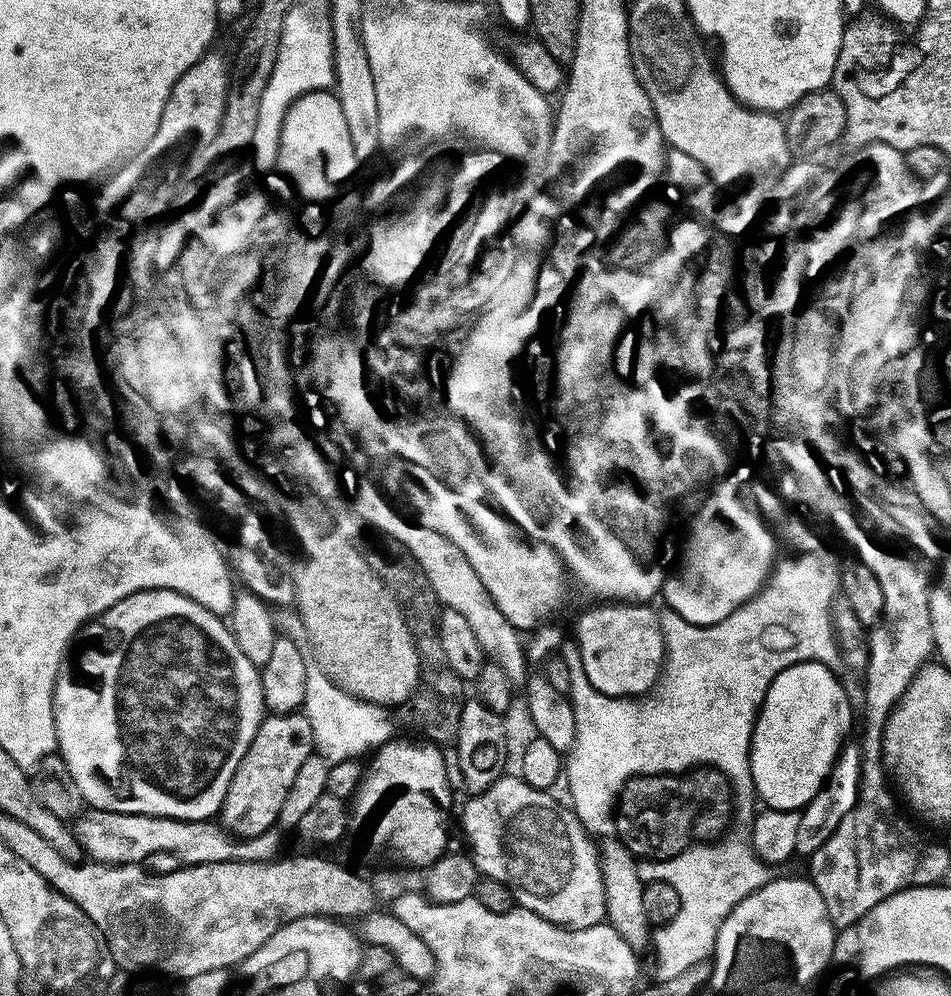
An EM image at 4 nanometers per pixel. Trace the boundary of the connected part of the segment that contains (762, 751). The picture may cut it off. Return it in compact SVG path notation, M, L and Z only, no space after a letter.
M802 662L782 670L770 682L749 746L755 795L764 808L803 810L831 774L852 724L852 704L836 675L818 662Z

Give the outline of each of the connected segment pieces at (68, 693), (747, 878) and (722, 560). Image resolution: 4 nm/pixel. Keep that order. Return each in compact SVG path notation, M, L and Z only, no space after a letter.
M165 588L130 594L122 598L122 602L110 606L110 610L106 610L95 620L89 620L80 629L74 647L66 663L61 667L60 675L56 677L52 709L56 723L58 755L74 778L80 791L81 801L89 809L101 808L107 812L122 814L146 814L175 820L206 821L211 821L224 807L224 799L230 782L238 770L238 762L242 762L250 742L254 742L254 734L266 715L257 665L252 664L250 658L242 654L242 650L238 650L238 642L234 642L231 627L198 602Z
M732 834L720 842L681 849L681 852L666 860L645 860L637 863L638 876L643 882L666 883L678 894L680 908L673 920L666 925L659 925L652 934L652 947L658 960L658 970L667 979L678 977L682 972L695 964L709 959L713 955L718 929L733 907L740 901L765 885L772 876L769 865L764 863L751 843Z
M752 484L741 496L728 496L725 500L718 501L713 508L711 503L704 503L690 522L692 533L689 534L688 541L687 536L683 541L674 571L664 582L662 600L668 603L665 605L686 622L697 624L701 628L722 622L722 618L726 618L735 608L755 596L764 587L778 560L776 536L772 533L764 512L772 516L779 508L782 508L779 491L775 487L767 488L764 484Z

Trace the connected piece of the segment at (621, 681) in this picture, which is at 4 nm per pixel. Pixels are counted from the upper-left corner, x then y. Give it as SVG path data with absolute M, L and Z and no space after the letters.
M600 602L595 605L597 608L588 608L584 613L581 614L580 617L576 620L576 648L575 651L578 653L580 661L582 662L582 670L586 674L586 678L590 682L590 686L594 686L594 690L598 690L602 694L606 694L607 696L617 696L619 698L640 698L645 694L651 692L652 687L655 686L656 681L660 679L660 669L664 667L664 631L660 628L660 618L659 615L654 611L651 612L651 607L642 605L642 604L621 604L619 602Z

